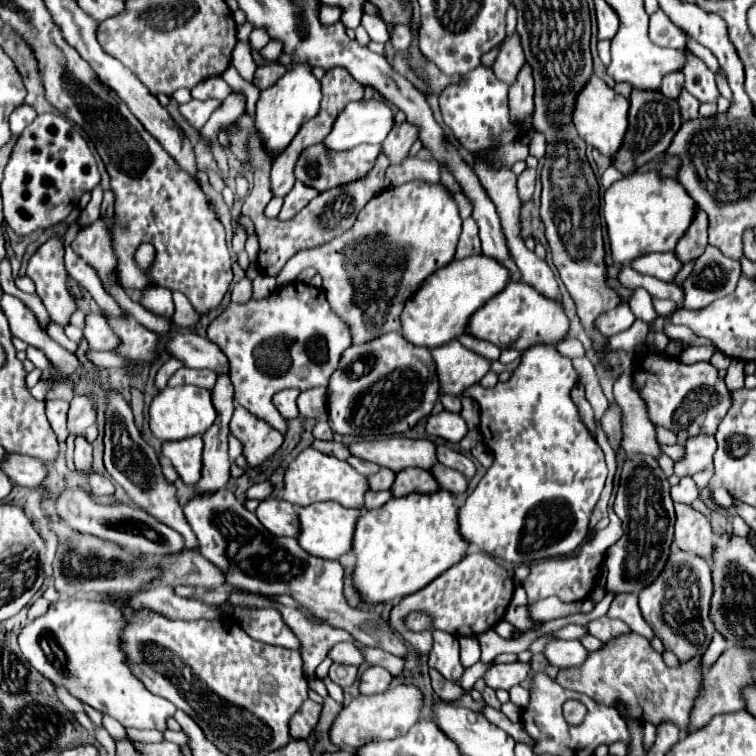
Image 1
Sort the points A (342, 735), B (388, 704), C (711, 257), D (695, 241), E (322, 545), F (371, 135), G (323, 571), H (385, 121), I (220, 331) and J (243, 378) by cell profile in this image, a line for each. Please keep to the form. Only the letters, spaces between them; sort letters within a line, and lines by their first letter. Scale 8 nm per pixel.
A B
C
D
E
F H
G
I J

